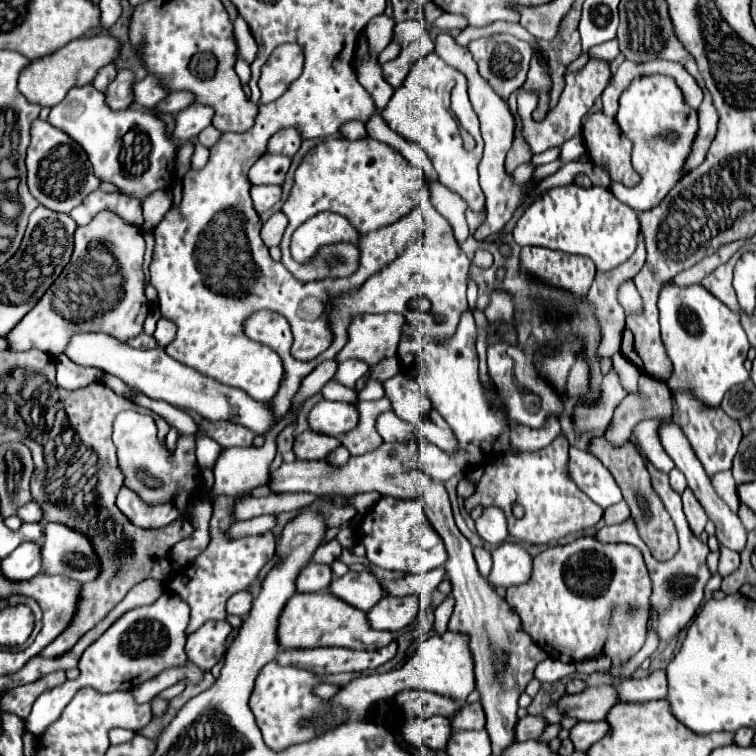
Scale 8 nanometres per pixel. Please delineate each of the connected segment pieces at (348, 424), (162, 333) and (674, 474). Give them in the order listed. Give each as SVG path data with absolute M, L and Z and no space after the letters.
M323 399L311 409L309 425L317 433L339 437L339 435L349 433L349 429L355 429L357 417L359 413L353 403Z
M161 317L157 321L157 329L155 329L155 335L153 337L157 339L159 345L169 345L173 341L173 337L175 337L175 325Z
M671 469L669 481L671 481L671 487L673 487L677 493L683 493L683 491L687 489L687 481L685 481L685 475L683 475L679 469Z

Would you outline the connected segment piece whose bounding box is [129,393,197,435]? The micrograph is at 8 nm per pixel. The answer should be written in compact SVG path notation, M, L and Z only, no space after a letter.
M135 393L133 397L129 397L129 401L135 405L141 405L141 407L147 407L153 413L157 413L159 417L163 417L171 427L177 429L177 435L195 435L195 431L197 431L197 423L193 421L193 417L179 407L173 407L163 401L151 401L143 393Z

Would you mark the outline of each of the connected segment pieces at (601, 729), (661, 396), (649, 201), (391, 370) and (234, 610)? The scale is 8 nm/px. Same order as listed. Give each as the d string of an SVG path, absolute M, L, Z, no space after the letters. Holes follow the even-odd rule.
M579 721L571 729L571 739L575 743L575 749L587 751L593 743L603 739L609 731L609 725L605 721Z
M643 373L639 377L637 393L627 395L615 409L611 430L605 431L605 438L614 447L620 447L630 438L633 427L643 419L671 419L672 414L669 387Z
M647 75L633 79L629 87L621 93L615 121L623 135L635 145L633 167L641 173L641 183L635 187L625 187L623 183L613 181L609 189L619 201L627 203L635 211L653 209L687 173L685 165L691 155L693 141L697 137L697 111L687 105L675 79L667 75ZM665 129L679 133L679 139L675 143L665 143Z
M393 357L393 359L385 359L385 361L381 361L381 363L373 369L371 379L385 381L385 379L393 377L393 375L399 373L399 371L401 371L401 367L399 367L399 359L397 359L397 357Z
M241 591L241 593L235 593L235 595L227 601L227 613L229 613L229 615L247 617L247 613L251 611L251 605L253 605L253 593Z

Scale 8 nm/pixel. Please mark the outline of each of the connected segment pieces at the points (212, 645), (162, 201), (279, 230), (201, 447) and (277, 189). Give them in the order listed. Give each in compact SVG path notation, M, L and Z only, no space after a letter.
M207 621L201 629L189 635L185 643L185 655L189 661L199 663L203 669L211 669L223 659L225 643L233 627L227 621Z
M161 189L157 193L151 193L143 201L143 215L145 215L145 227L155 227L163 215L171 209L173 199L169 199L169 189Z
M281 211L273 213L273 215L263 223L263 229L261 229L261 237L263 237L265 245L267 245L267 247L279 245L281 239L283 239L285 229L287 229L287 217L285 217L285 213L281 213Z
M197 435L195 443L197 443L197 465L213 467L215 459L221 451L221 445L217 445L217 441L213 441L211 437L205 437L205 435Z
M257 185L251 189L251 199L253 199L253 207L257 213L263 213L267 209L271 209L279 199L281 199L283 187L281 185Z

